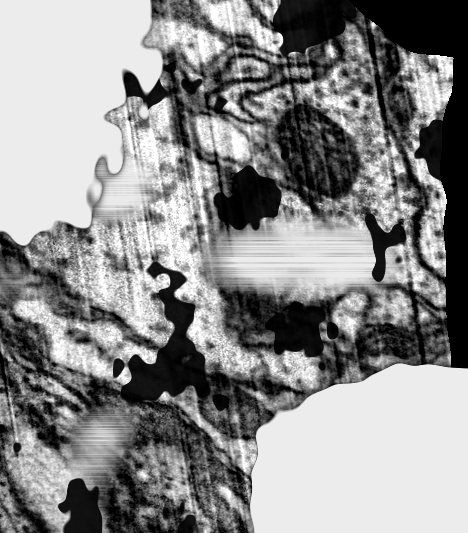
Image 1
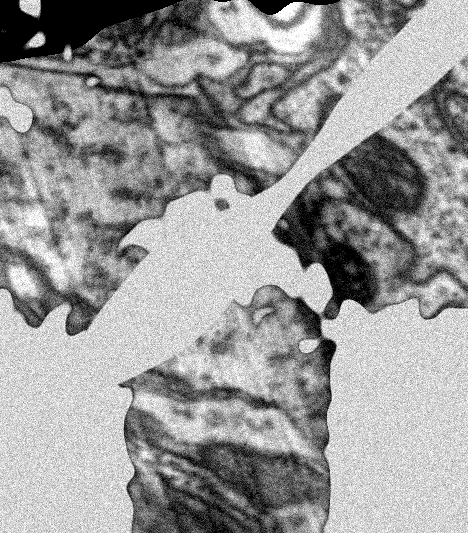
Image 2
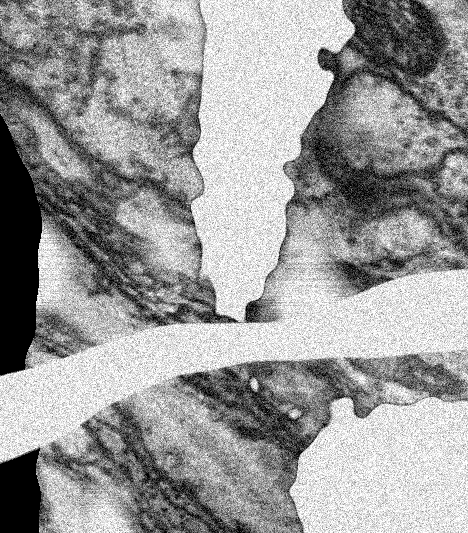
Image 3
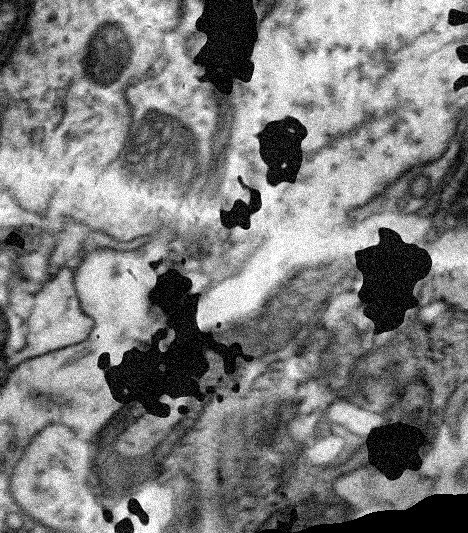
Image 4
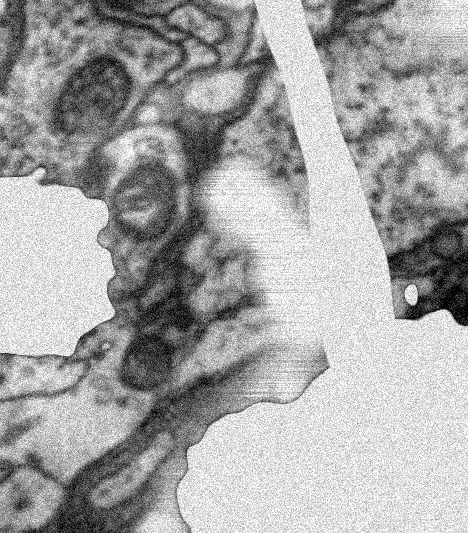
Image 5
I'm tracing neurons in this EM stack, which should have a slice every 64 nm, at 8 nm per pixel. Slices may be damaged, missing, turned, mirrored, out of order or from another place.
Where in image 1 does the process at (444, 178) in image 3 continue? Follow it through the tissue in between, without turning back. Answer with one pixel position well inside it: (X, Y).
(348, 316)

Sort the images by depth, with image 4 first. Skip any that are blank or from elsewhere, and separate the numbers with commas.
4, 5, 2, 1, 3

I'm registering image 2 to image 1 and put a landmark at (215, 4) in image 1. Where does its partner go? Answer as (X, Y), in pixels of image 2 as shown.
(229, 25)

